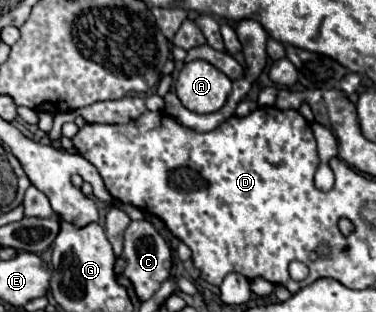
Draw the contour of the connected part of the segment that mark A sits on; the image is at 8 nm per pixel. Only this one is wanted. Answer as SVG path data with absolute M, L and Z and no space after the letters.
M191 61L177 73L175 95L193 113L215 113L231 95L231 79L207 61Z

